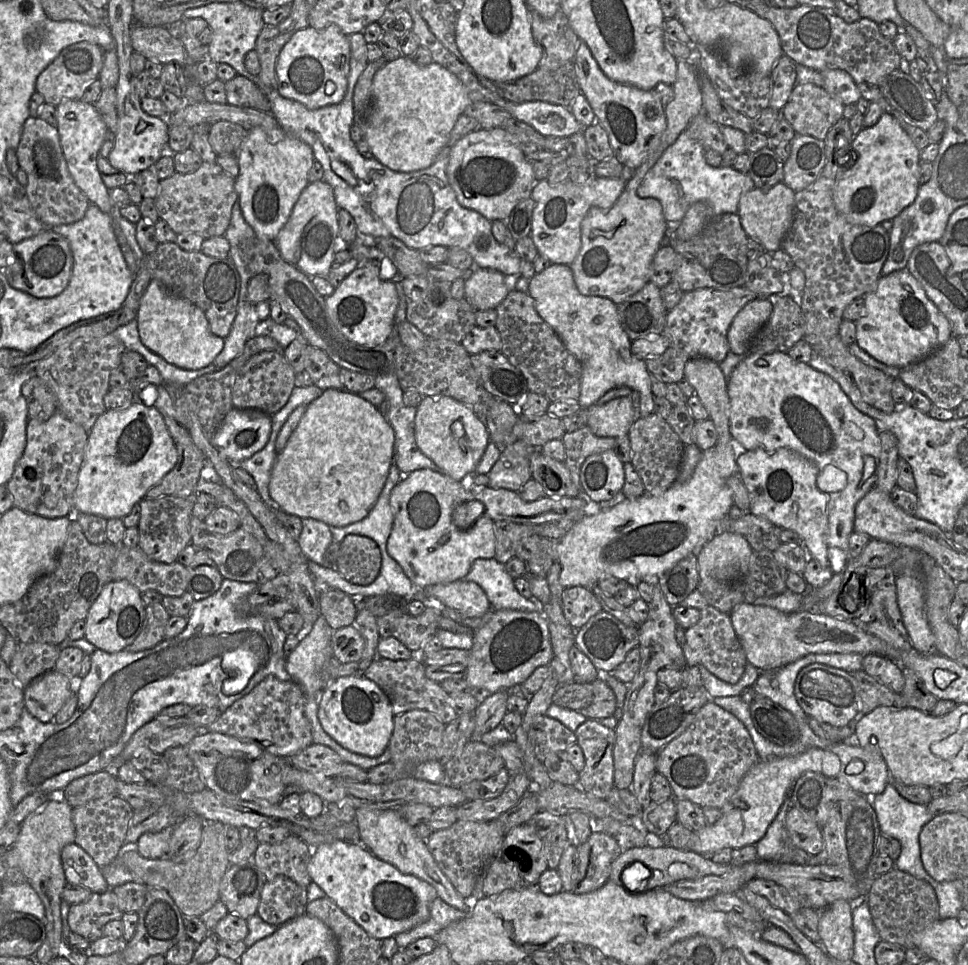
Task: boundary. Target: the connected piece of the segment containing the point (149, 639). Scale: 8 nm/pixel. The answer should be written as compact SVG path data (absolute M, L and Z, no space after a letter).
M161 602L145 606L143 628L135 640L124 650L140 652L150 649L165 639L165 627L170 615Z

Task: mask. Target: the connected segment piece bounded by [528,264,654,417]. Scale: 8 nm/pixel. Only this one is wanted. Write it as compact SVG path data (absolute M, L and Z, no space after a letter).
M551 264L530 279L528 294L536 311L556 332L564 346L582 365L579 404L582 408L594 405L614 388L628 387L640 393L639 417L654 412L654 395L646 362L631 349L632 340L623 329L617 304L601 296L586 296L578 290L569 265Z

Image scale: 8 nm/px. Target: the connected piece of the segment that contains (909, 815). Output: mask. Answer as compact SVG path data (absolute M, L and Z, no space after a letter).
M891 783L886 785L885 790L881 794L870 798L881 833L888 838L897 839L901 843L901 853L897 860L895 860L894 867L918 879L927 879L930 881L931 876L925 870L921 860L919 834L923 826L935 815L929 811L927 805L913 803L902 797Z

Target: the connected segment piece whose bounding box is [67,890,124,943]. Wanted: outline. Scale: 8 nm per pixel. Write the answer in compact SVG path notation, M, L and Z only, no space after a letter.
M109 890L92 894L86 901L71 905L67 921L71 932L91 943L103 936L102 930L107 922L121 920L123 914L116 895Z

